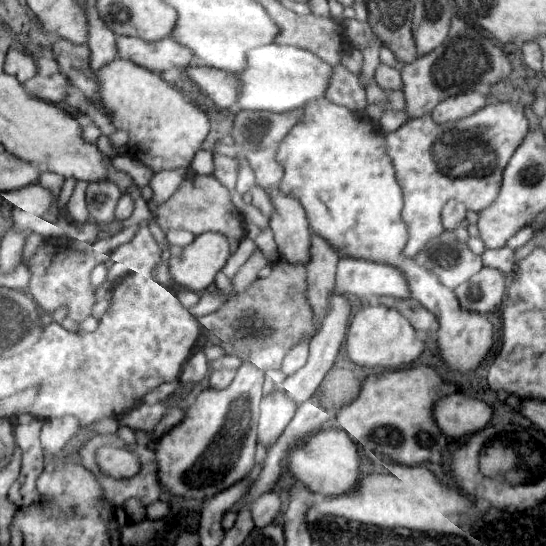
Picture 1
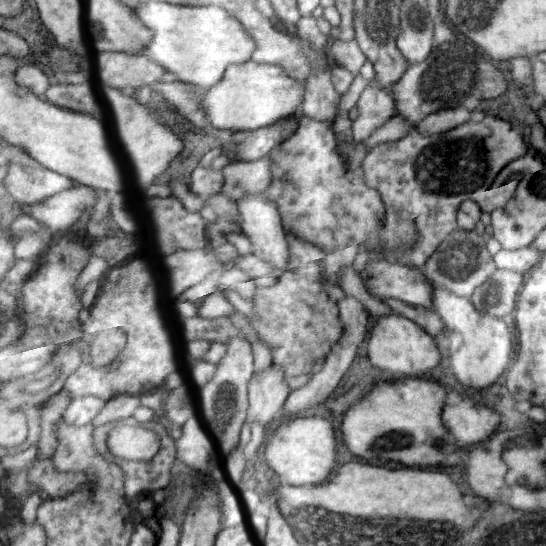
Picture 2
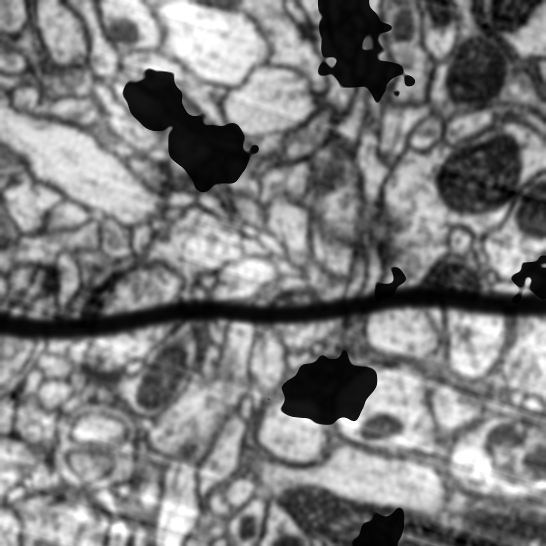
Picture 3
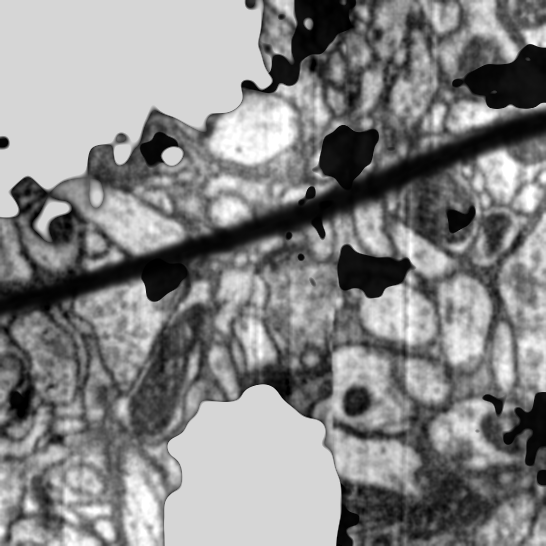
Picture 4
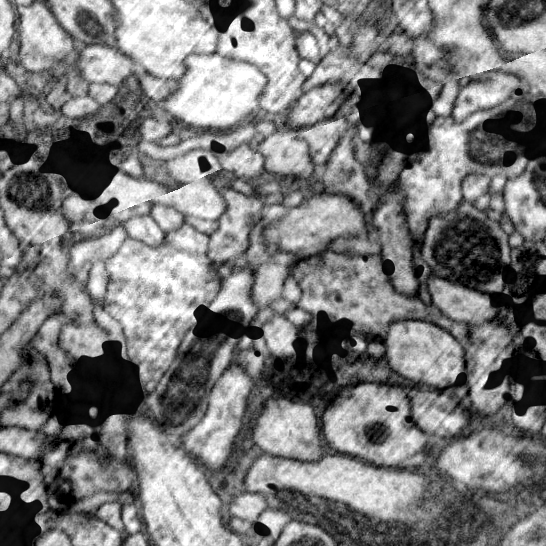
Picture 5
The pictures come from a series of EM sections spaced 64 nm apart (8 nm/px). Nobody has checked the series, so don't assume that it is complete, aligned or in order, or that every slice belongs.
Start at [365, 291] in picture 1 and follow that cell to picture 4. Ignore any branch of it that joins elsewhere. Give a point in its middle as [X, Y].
[429, 261]

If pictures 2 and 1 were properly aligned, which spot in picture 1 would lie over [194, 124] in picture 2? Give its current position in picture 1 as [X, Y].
[215, 106]

